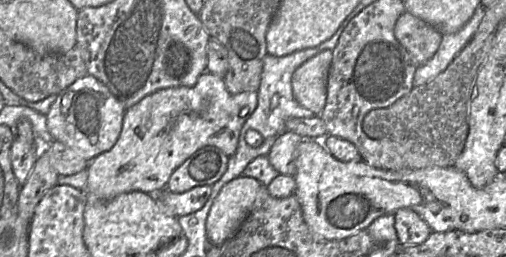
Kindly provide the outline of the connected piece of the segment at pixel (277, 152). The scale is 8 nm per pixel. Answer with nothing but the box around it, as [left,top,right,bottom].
[267,131,303,177]

